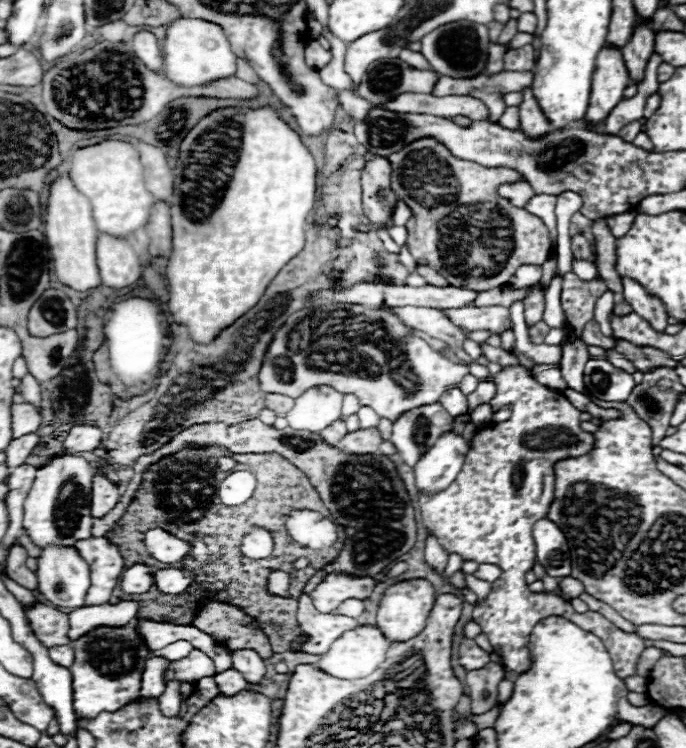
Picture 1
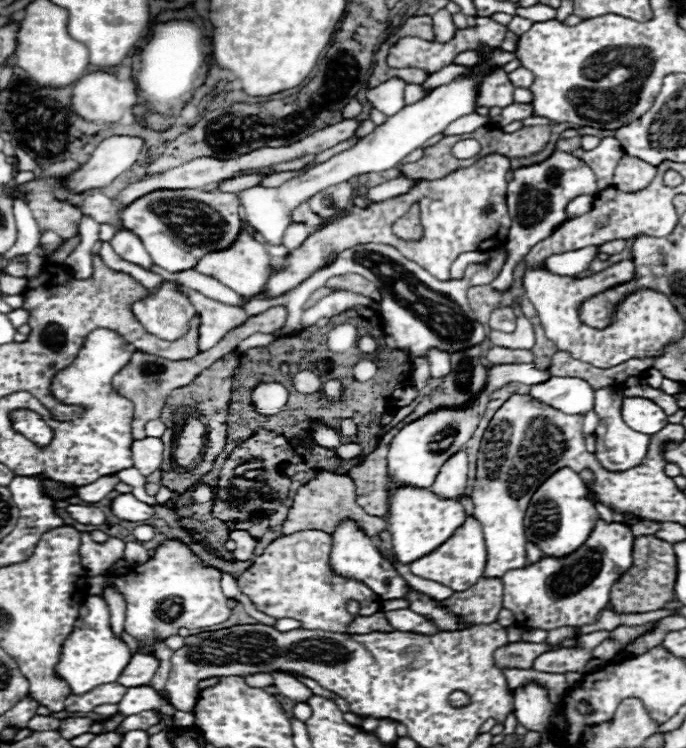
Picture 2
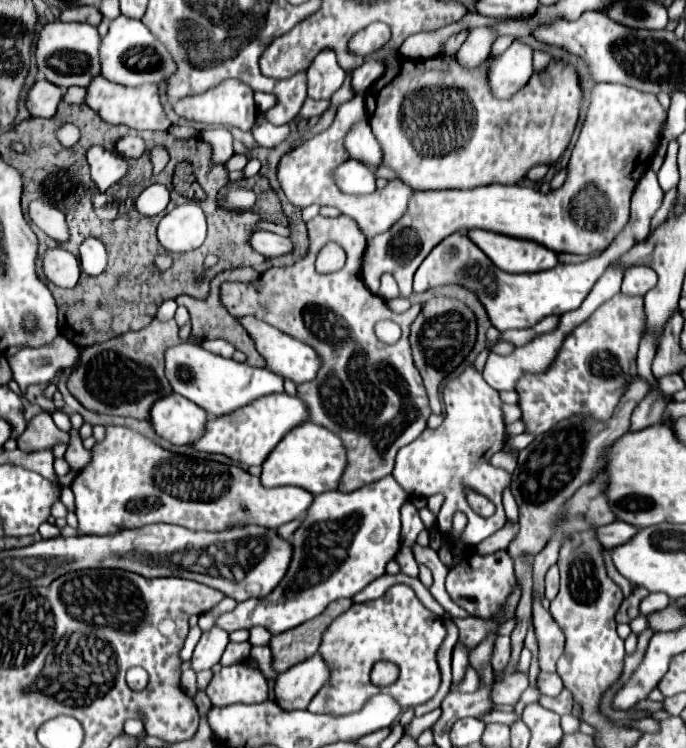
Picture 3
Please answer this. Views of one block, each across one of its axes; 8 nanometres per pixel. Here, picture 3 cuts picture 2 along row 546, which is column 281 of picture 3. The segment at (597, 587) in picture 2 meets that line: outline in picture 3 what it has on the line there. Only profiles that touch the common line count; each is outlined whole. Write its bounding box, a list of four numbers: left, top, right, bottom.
[216,476,408,634]

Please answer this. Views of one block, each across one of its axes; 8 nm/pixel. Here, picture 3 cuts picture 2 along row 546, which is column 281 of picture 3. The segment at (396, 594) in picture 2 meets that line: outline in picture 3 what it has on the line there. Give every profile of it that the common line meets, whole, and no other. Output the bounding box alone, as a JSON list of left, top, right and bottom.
[238,316,320,384]

